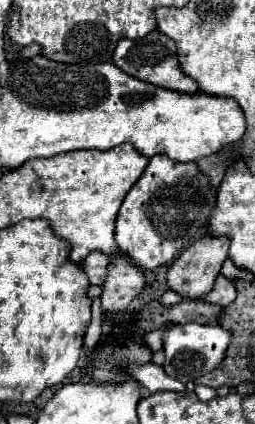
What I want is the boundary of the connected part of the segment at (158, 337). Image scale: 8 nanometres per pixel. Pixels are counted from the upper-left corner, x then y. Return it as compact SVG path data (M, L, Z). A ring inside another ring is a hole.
M168 325L168 327L160 327L160 329L154 329L154 331L150 331L146 337L144 337L144 343L152 349L152 351L160 351L162 349L162 333L166 331L166 329L170 329L172 325Z

